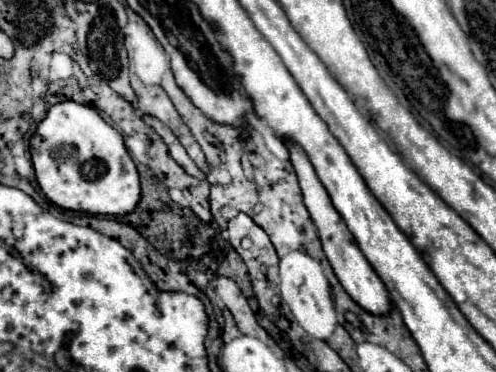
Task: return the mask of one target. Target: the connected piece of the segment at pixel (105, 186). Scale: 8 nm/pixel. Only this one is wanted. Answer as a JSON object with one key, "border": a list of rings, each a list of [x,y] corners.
{"border":[[[63,101],[49,107],[45,119],[37,125],[31,141],[31,159],[35,167],[35,179],[49,201],[63,209],[87,211],[93,215],[127,215],[135,209],[139,201],[139,175],[137,167],[131,161],[121,133],[105,123],[97,111],[75,101]]]}

